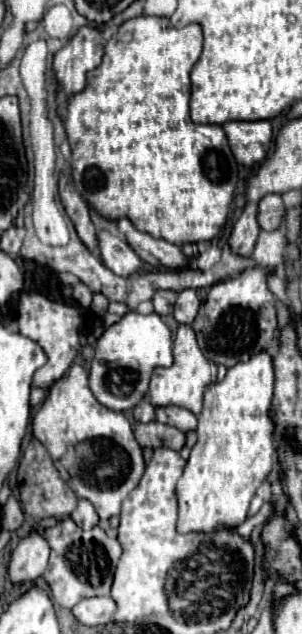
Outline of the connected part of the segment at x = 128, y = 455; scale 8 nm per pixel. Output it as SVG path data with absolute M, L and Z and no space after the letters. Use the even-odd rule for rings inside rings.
M71 365L47 393L47 399L33 417L33 435L49 451L61 479L73 489L77 499L93 503L101 519L119 515L121 501L143 477L143 451L133 437L131 423L119 411L101 405L89 389L89 373L83 365Z

